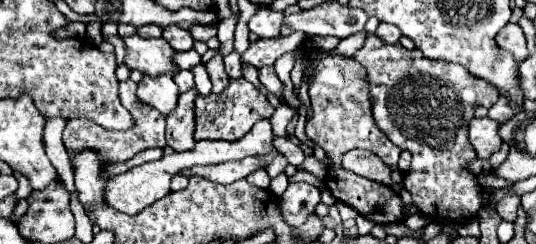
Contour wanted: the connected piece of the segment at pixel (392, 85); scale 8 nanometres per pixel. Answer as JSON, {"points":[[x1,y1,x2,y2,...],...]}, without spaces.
{"points":[[368,34,364,46,352,56,360,62,366,70,370,102,372,102,372,116,376,126,392,140,398,148,408,150,412,154,410,168,404,176,404,188,412,194,414,204,420,208,422,214,430,216,434,222,462,222,476,216,478,208,482,206,478,196,478,182,474,182,474,174,466,170,468,162,476,158,472,144,468,142,468,124,474,118,474,110,478,106,490,108,500,94,488,82,474,78,472,74,420,74,420,64,414,60,412,50,406,50,402,44,388,44,376,34]]}

